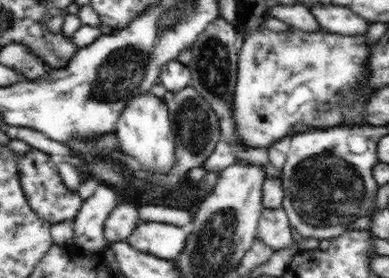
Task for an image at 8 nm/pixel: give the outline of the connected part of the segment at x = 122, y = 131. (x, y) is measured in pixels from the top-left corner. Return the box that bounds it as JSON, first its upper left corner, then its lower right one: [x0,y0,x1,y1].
[115,92,177,171]

